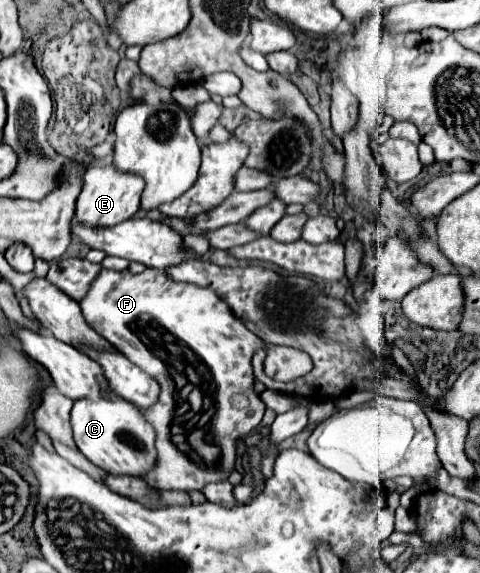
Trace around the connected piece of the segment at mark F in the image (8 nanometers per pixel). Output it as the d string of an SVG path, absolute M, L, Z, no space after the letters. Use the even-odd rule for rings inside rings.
M102 269L98 277L90 283L88 293L80 301L82 315L86 323L104 337L112 347L122 351L132 363L136 363L140 369L144 369L148 375L152 375L160 383L160 397L154 405L148 409L142 409L144 419L154 427L156 431L156 465L144 475L142 479L156 489L180 489L180 491L192 491L202 489L206 483L214 481L226 481L230 471L234 469L236 461L236 441L250 433L264 415L264 403L254 393L254 375L252 375L252 357L256 349L266 351L266 375L276 381L292 381L300 375L308 373L312 369L312 361L302 351L296 351L292 347L278 347L270 345L266 347L266 341L258 339L252 331L246 329L228 309L228 305L214 295L208 289L186 285L186 283L172 283L162 269L146 269L144 273L132 275L130 271L110 271ZM198 379L202 379L202 401L210 401L210 411L200 409L200 405L192 405L190 399L182 397L182 389L194 383L198 387ZM194 441L204 449L204 445L216 447L220 453L204 461L194 451Z

